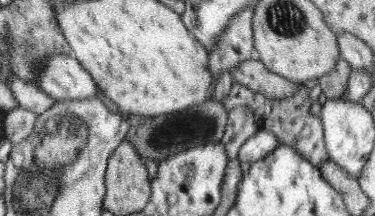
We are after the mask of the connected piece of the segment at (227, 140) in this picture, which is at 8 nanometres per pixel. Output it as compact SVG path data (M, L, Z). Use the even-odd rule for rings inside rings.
M237 106L228 112L226 130L221 143L230 160L238 159L240 148L258 129L254 112L248 106Z

